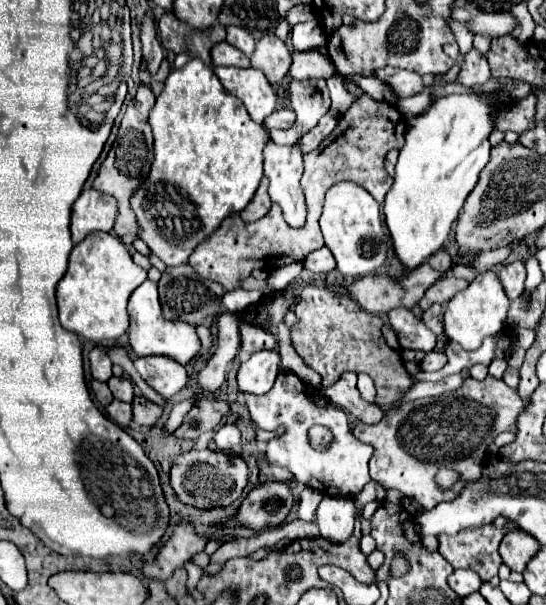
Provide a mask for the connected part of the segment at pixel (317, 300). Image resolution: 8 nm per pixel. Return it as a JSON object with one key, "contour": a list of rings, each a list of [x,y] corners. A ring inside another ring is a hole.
{"contour":[[[307,286],[295,304],[295,314],[299,316],[299,326],[291,330],[295,350],[323,378],[325,388],[333,386],[343,372],[365,372],[375,382],[379,406],[387,408],[413,382],[399,362],[399,352],[389,348],[381,336],[383,318],[365,312],[353,298],[329,292],[327,288]]]}

